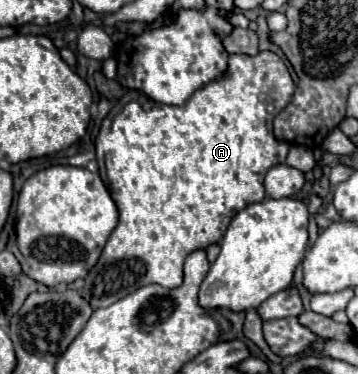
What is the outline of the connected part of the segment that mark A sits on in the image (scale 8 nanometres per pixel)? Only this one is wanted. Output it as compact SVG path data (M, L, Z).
M262 51L258 53L256 57L248 57L248 55L230 55L228 59L228 71L226 75L220 79L220 81L214 81L214 83L208 83L206 87L198 89L182 107L172 107L172 105L162 105L162 103L156 103L152 101L148 95L140 93L140 91L126 91L124 97L112 107L112 111L108 113L108 117L104 119L102 123L102 129L100 129L100 135L96 139L96 143L102 145L104 149L104 165L106 165L106 177L108 177L108 183L110 183L110 195L118 207L118 213L120 213L120 221L116 225L116 229L112 231L98 263L90 269L90 273L86 275L84 279L84 287L82 287L82 297L90 303L92 309L98 309L98 307L108 307L112 303L116 303L118 299L134 293L136 289L144 287L144 285L152 285L152 283L158 283L162 287L178 287L182 283L182 265L184 265L184 259L198 251L198 249L206 249L208 245L212 243L218 243L226 231L226 227L230 225L232 217L242 211L246 205L250 203L260 203L264 197L266 197L266 191L264 191L264 175L266 171L272 167L272 165L278 165L278 163L284 163L286 161L286 155L288 155L288 149L290 145L276 139L274 135L274 117L290 103L292 95L294 95L294 81L284 65L284 61L272 53L272 51Z

